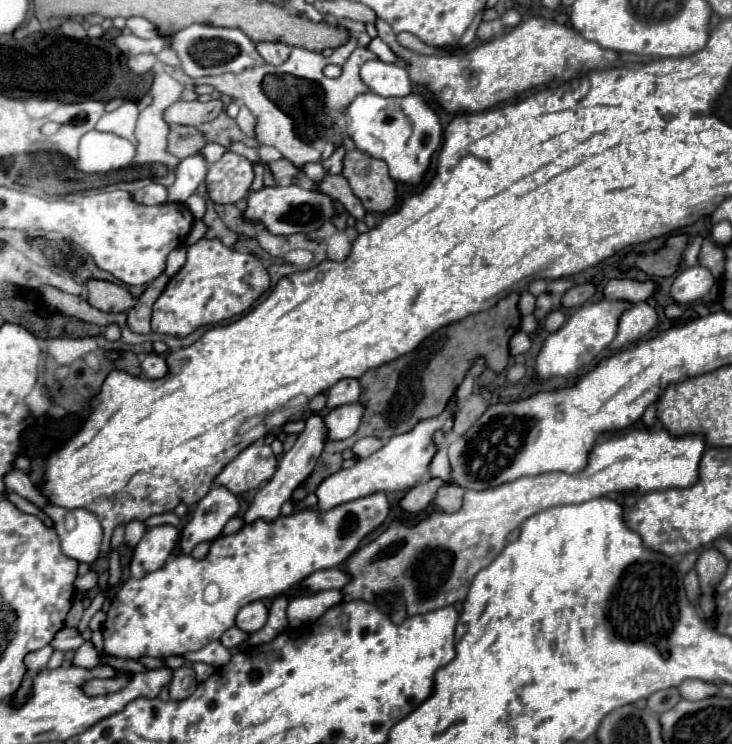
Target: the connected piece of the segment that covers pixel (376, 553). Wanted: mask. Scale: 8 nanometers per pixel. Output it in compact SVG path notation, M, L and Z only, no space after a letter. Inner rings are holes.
M629 429L623 435L613 435L601 439L589 455L589 465L573 475L567 473L543 473L535 477L519 477L511 483L503 483L493 489L473 491L469 489L463 497L463 507L457 513L431 513L427 519L417 525L409 525L405 521L393 521L387 531L383 531L377 539L361 547L351 555L347 571L351 573L351 583L345 585L345 601L363 599L373 603L377 595L399 591L401 599L407 605L407 615L429 613L441 609L445 605L455 605L465 599L465 589L469 591L473 577L477 571L489 567L493 559L501 553L501 547L507 543L507 535L521 527L529 515L537 511L545 511L545 507L557 507L561 503L585 503L595 499L597 495L607 495L613 491L663 491L669 487L689 487L697 481L697 465L703 455L705 441L701 435L685 435L671 437L665 429Z

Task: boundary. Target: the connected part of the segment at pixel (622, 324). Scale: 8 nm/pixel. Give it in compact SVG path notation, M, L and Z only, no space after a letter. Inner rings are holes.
M637 303L627 309L619 319L617 337L611 341L611 349L621 349L631 341L641 339L657 325L657 311L649 303Z

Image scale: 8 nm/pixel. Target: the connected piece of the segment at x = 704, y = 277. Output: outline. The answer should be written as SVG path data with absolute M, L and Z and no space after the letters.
M695 265L695 267L681 271L675 277L675 281L671 285L671 297L677 303L693 303L693 301L703 299L709 293L709 289L713 287L713 283L715 283L715 279L713 279L711 271L701 265Z

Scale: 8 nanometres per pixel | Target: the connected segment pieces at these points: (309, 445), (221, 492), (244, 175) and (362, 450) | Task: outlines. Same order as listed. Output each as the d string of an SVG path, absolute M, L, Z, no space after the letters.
M313 413L313 415L307 417L307 421L305 421L305 431L297 437L295 445L293 445L287 453L283 453L283 457L279 459L279 467L277 467L273 479L269 479L269 481L259 489L259 493L255 495L249 511L245 513L245 521L247 521L247 523L251 523L251 521L255 521L255 519L267 519L267 521L277 519L277 517L279 517L279 511L281 511L281 505L291 499L293 489L295 489L299 483L303 483L303 481L307 479L307 475L313 471L313 467L315 467L315 463L317 463L317 459L319 459L319 455L321 455L321 451L323 451L323 447L325 447L325 443L327 443L327 439L325 439L325 423L321 423L321 419L323 419L323 417L317 415L317 413Z
M213 487L193 511L193 517L185 523L179 539L179 549L191 553L195 545L203 541L213 541L221 535L225 523L237 515L239 501L225 487Z
M225 151L225 155L211 165L205 177L209 199L215 203L235 203L249 193L253 177L251 161L233 151Z
M363 437L359 439L355 445L353 445L353 453L357 459L363 459L363 457L369 457L371 453L375 453L383 443L375 437Z

